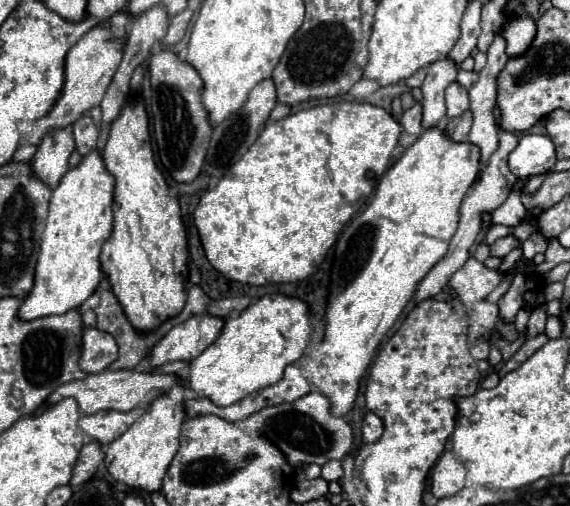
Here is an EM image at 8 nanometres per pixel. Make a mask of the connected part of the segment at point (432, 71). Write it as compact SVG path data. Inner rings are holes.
M443 58L427 66L423 90L423 128L435 128L445 118L445 88L455 82L457 66L453 60Z

